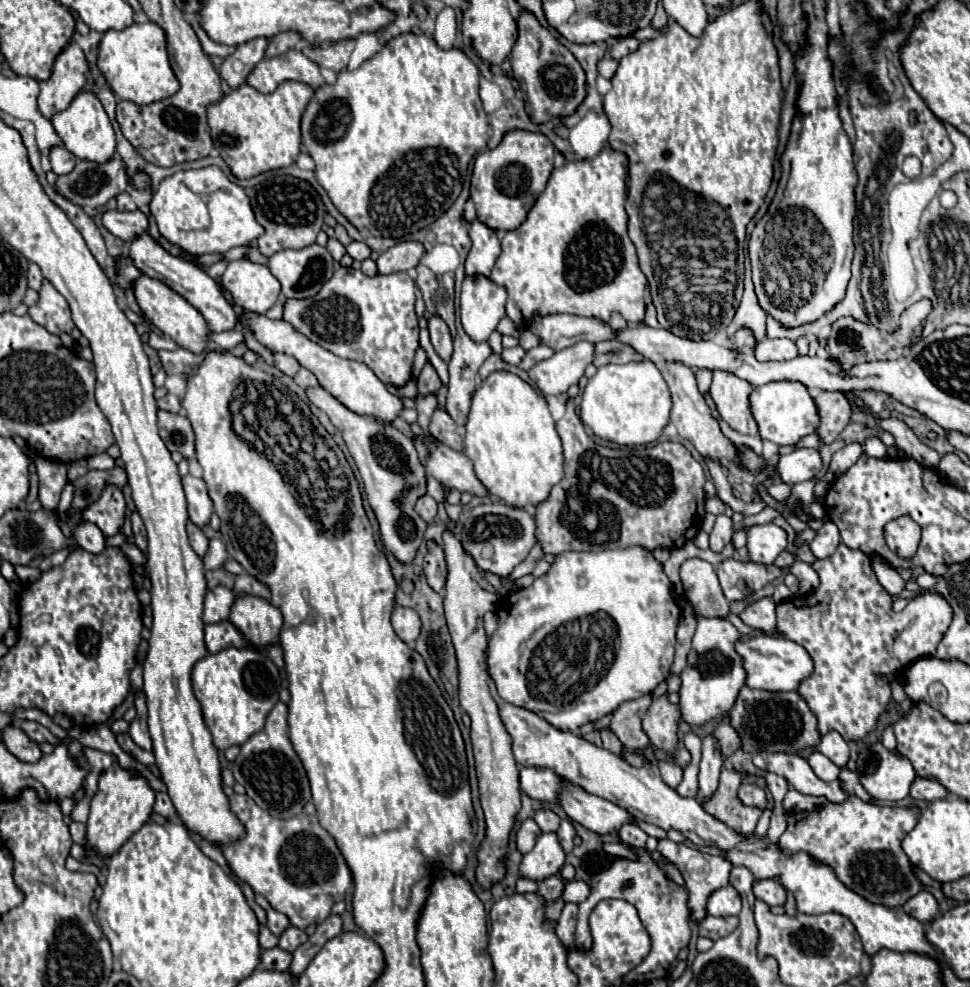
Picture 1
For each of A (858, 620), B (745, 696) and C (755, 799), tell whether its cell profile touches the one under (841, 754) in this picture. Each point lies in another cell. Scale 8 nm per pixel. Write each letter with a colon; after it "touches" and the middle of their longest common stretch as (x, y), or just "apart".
A: touches (837, 733)
B: touches (813, 745)
C: apart

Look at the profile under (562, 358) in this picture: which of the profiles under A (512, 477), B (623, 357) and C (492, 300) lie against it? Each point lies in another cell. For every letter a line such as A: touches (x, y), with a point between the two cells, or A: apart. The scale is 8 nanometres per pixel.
A: touches (536, 389)
B: touches (593, 350)
C: apart

